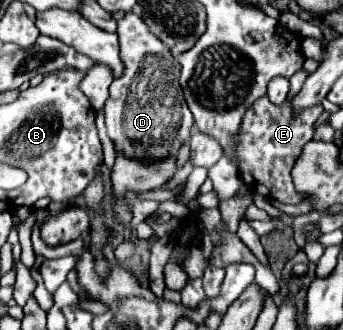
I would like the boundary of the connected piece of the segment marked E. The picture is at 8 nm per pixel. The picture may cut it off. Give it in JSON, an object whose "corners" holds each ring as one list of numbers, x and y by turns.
{"corners":[[262,96,246,110,240,130,238,130,240,138,234,148,236,148,236,160,240,166,238,168,240,178,244,180,250,192,258,192,264,198,272,198,284,204,298,204,304,200,304,194,300,194,292,186,290,172,292,172,296,158,300,156,302,146,313,140,314,124,322,112,324,112,322,104,296,112,292,100,274,104,268,100,268,96]]}

